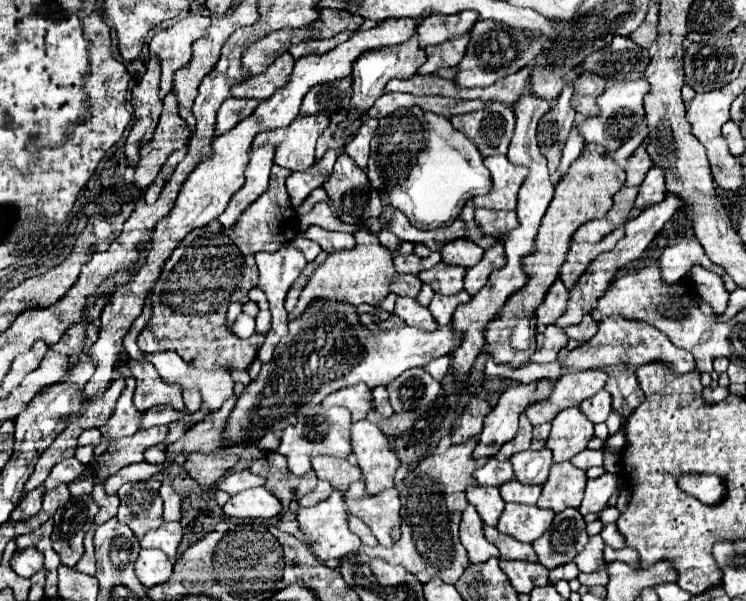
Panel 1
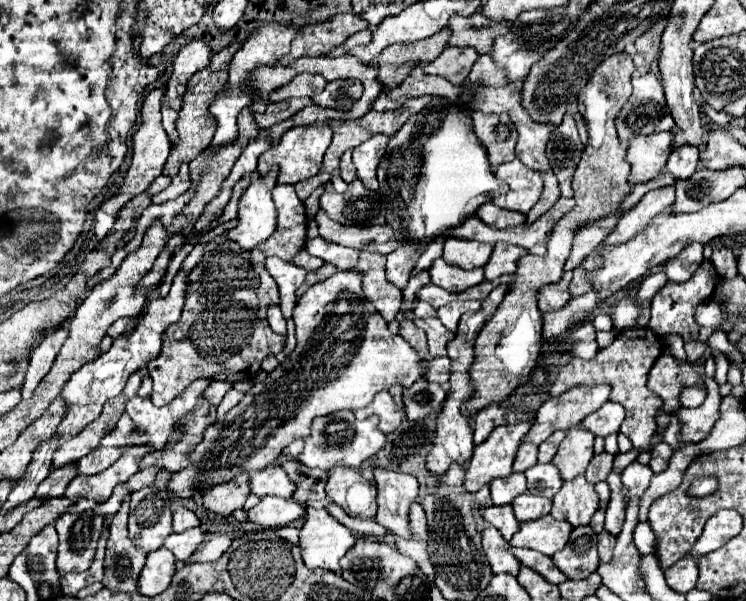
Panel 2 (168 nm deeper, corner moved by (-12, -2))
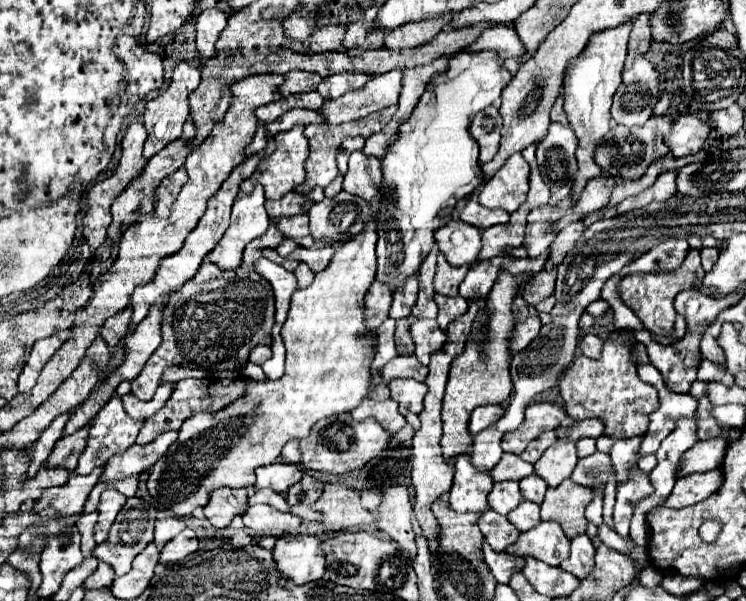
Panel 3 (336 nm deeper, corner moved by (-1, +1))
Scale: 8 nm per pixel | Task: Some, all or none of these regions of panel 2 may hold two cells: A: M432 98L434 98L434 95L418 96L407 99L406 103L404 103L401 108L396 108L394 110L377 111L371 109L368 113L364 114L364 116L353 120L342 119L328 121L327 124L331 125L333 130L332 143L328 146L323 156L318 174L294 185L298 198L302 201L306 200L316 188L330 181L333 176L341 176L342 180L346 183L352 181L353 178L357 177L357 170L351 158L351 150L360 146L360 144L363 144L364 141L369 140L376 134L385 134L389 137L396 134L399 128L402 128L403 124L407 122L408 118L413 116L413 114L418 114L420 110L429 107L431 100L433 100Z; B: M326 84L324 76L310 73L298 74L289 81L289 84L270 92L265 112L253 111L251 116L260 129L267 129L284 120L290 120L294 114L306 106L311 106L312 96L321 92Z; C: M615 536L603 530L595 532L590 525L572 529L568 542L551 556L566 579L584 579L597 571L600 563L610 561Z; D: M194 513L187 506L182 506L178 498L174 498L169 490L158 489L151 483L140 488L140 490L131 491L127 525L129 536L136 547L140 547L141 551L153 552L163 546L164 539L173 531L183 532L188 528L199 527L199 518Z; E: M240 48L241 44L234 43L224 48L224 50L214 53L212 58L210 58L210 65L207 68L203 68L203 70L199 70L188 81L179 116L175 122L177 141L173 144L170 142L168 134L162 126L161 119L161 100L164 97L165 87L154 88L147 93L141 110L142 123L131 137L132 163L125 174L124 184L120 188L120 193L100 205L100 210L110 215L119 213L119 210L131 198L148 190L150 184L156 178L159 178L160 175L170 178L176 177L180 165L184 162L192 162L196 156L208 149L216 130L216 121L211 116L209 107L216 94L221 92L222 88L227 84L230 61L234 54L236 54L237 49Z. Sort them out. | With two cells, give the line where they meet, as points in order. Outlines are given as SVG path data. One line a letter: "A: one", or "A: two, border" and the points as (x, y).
A: two, border (350, 151), (347, 150), (340, 157), (338, 162), (339, 175)
B: two, border (310, 98), (308, 96), (289, 97), (269, 103)
C: two, border (598, 533), (596, 537), (596, 550), (600, 562)
D: two, border (172, 496), (170, 499), (170, 510), (173, 530)
E: two, border (172, 144), (164, 162), (162, 174)

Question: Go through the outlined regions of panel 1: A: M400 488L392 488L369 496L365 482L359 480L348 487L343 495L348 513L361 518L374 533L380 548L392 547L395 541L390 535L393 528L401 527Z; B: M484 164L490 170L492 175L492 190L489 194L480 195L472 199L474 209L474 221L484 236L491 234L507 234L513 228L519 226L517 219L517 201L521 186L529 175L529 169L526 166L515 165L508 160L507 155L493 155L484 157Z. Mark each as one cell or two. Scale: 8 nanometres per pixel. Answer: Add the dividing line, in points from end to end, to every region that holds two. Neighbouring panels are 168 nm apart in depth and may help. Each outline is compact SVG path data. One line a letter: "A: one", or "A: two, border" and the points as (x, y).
A: one
B: two, border (475, 208), (485, 207), (514, 211)

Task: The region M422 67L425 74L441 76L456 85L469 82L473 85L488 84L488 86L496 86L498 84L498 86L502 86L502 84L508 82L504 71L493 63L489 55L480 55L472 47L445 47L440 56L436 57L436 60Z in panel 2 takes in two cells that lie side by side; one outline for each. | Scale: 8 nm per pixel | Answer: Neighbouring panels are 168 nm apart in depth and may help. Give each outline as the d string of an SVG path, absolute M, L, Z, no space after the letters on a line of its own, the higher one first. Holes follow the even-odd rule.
M445 47L436 60L422 66L423 72L441 76L452 84L463 84L480 56L472 47Z
M481 55L470 69L467 82L473 85L488 84L488 86L502 86L508 79L504 71L493 63L489 55Z

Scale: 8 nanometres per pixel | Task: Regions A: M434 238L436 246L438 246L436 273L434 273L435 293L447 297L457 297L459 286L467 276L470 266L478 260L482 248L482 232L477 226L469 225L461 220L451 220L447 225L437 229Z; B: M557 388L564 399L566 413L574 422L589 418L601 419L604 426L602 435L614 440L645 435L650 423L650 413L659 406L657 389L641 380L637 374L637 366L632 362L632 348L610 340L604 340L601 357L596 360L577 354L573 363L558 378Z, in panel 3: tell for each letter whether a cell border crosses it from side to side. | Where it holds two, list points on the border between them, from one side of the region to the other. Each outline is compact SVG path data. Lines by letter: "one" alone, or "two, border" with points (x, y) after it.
A: two, border (438, 252), (454, 266), (469, 266)
B: one

